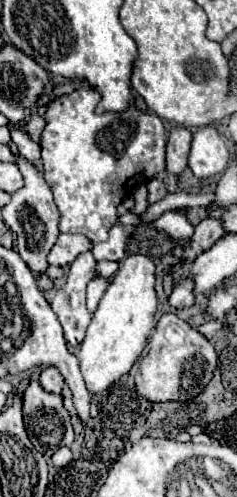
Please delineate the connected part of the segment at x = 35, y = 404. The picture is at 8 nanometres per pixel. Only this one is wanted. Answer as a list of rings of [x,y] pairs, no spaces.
[[[31,380],[23,394],[23,418],[31,444],[43,456],[73,444],[73,426],[63,398],[45,392],[37,380]]]

